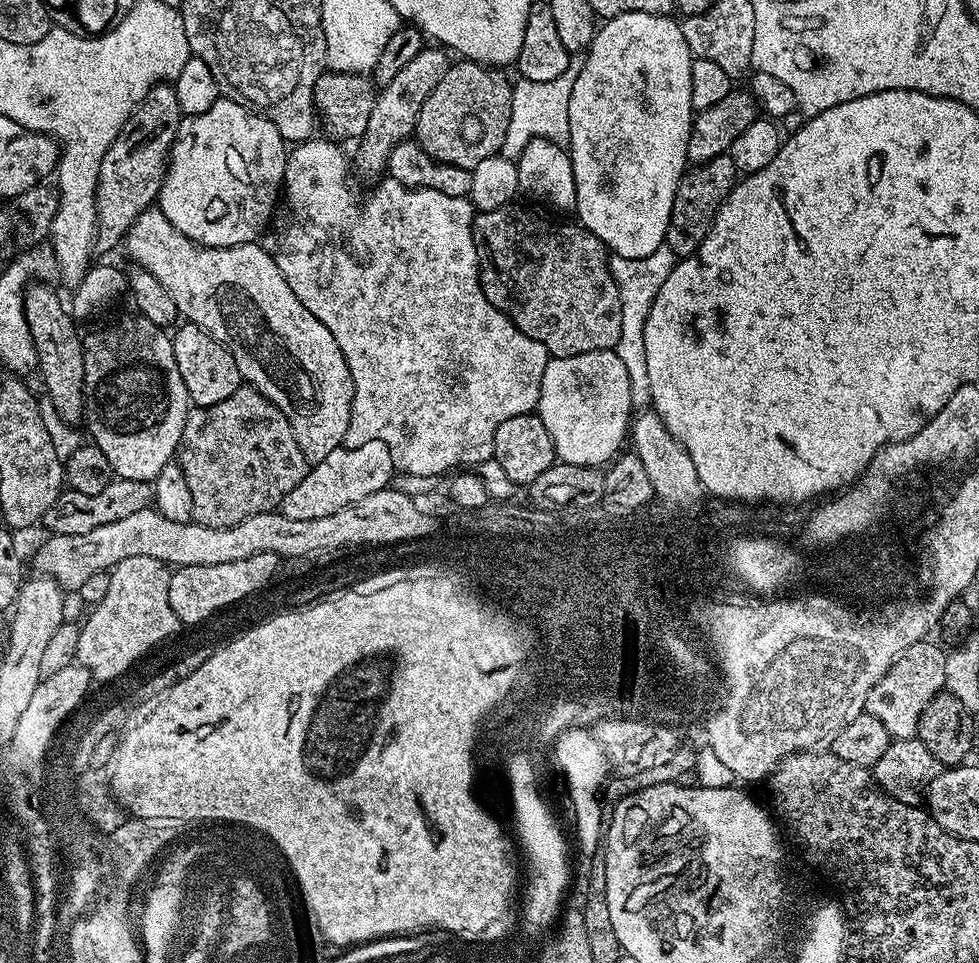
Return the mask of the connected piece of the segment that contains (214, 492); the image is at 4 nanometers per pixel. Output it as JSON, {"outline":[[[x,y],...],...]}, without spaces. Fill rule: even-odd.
{"outline":[[[241,386],[230,394],[230,398],[214,402],[214,406],[189,407],[178,449],[178,463],[182,466],[182,474],[186,474],[190,495],[194,497],[192,520],[211,528],[229,528],[254,514],[279,509],[286,494],[302,482],[310,467],[294,438],[286,414],[251,386]]]}

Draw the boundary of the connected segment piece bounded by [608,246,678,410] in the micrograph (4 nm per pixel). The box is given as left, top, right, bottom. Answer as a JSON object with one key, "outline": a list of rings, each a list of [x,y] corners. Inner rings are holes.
{"outline":[[[668,247],[654,250],[641,260],[624,260],[621,256],[612,256],[608,268],[612,272],[614,282],[620,291],[620,309],[622,310],[622,332],[614,351],[626,365],[626,374],[630,374],[630,398],[636,410],[646,409],[652,399],[650,394],[650,373],[646,371],[646,342],[644,341],[644,323],[650,314],[650,306],[662,290],[662,282],[670,278],[670,270],[676,264],[676,255]]]}

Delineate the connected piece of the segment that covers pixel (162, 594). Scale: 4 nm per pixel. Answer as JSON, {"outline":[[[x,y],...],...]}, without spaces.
{"outline":[[[131,556],[115,564],[108,572],[110,590],[98,602],[83,623],[88,632],[110,630],[110,636],[124,642],[128,658],[139,656],[153,641],[166,637],[172,629],[174,610],[170,606],[170,568],[158,558]]]}

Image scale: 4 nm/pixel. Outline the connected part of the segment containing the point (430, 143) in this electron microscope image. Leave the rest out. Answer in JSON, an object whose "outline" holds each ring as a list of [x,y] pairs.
{"outline":[[[465,59],[456,63],[448,67],[438,86],[434,86],[426,102],[422,102],[414,139],[430,158],[470,170],[478,166],[482,158],[497,155],[503,149],[500,147],[504,139],[505,144],[509,139],[513,85],[510,80],[508,84],[499,67]]]}

